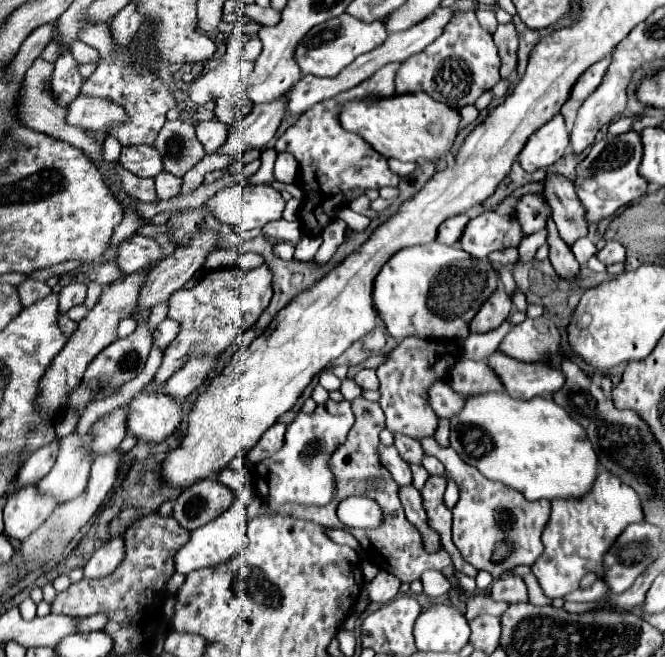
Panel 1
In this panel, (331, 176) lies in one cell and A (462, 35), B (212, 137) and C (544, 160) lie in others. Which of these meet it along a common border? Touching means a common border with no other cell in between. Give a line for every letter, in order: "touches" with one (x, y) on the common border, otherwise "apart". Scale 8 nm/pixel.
A: touches (394, 79)
B: apart
C: apart

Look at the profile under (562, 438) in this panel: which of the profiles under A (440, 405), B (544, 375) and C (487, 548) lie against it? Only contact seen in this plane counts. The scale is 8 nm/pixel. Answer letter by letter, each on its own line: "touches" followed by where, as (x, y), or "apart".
A: touches (461, 410)
B: touches (527, 399)
C: touches (495, 481)

